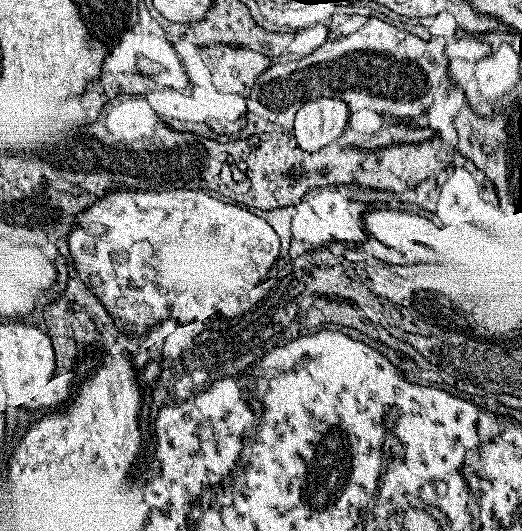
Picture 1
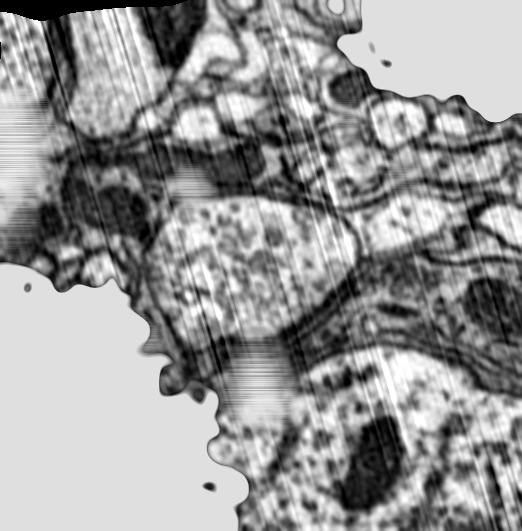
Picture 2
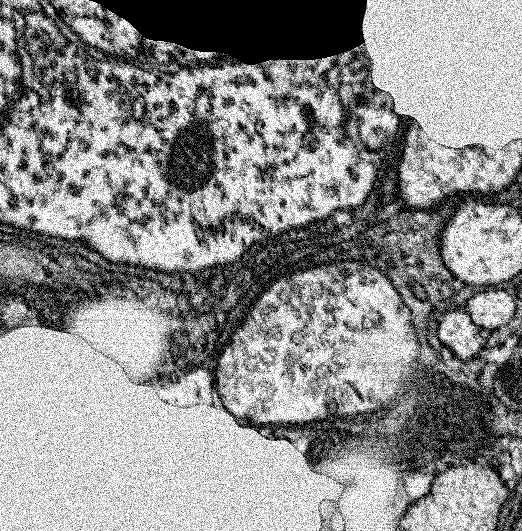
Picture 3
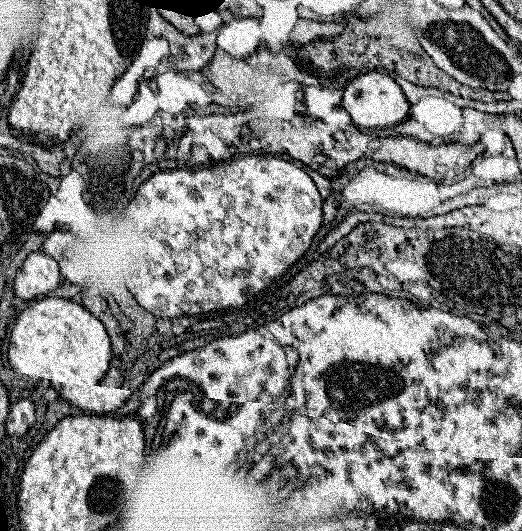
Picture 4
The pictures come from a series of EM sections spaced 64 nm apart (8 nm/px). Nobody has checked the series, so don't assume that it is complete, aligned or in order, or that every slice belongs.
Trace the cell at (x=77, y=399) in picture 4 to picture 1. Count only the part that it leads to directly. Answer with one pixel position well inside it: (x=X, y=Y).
(x=15, y=363)

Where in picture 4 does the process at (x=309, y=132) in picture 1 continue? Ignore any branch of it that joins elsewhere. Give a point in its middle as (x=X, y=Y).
(x=374, y=100)

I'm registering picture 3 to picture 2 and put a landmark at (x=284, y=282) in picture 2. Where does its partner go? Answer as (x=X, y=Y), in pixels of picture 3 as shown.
(x=283, y=336)

